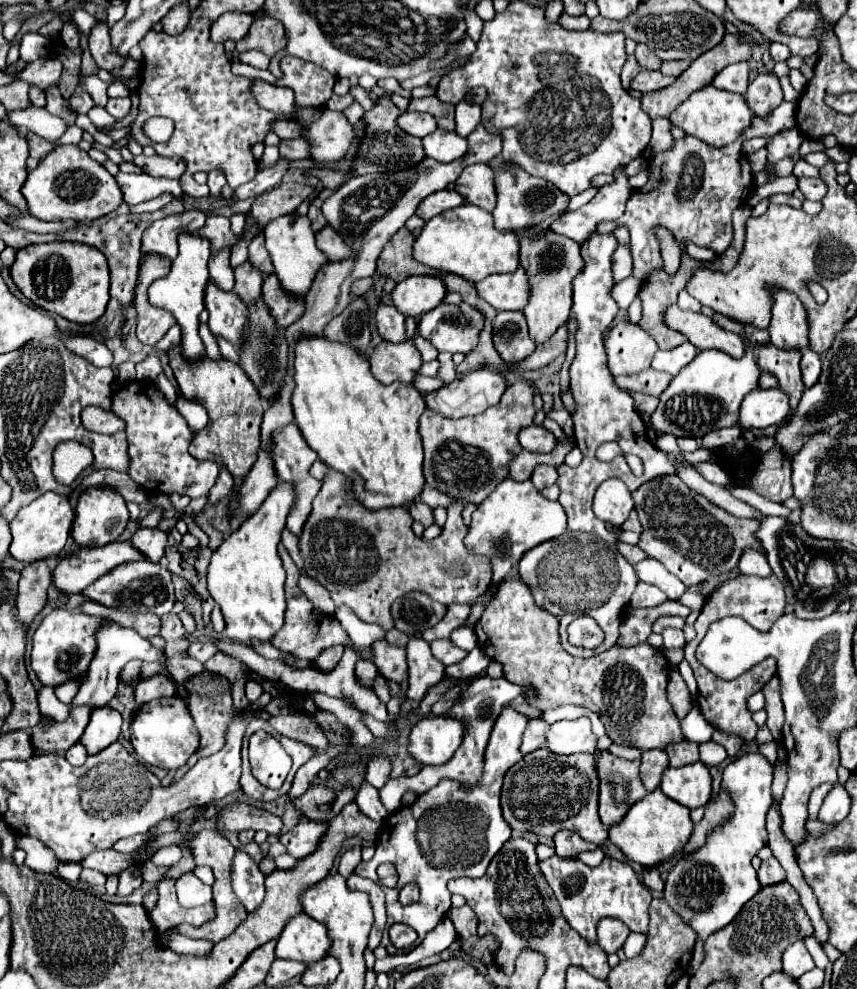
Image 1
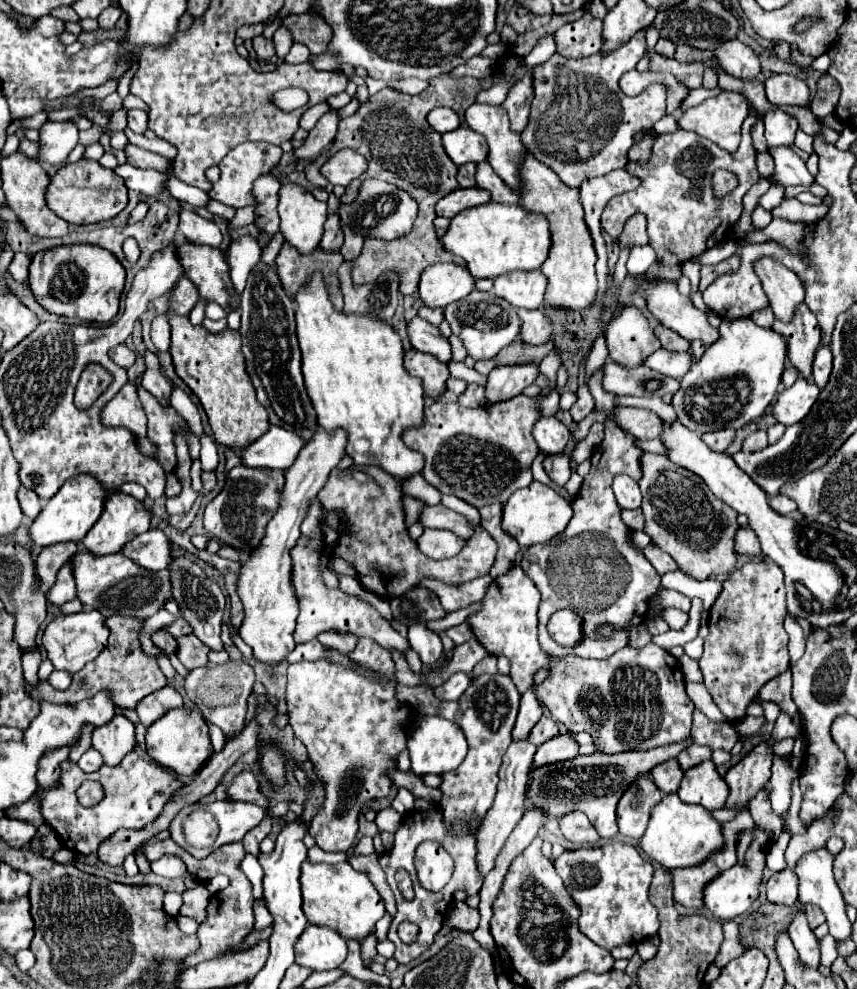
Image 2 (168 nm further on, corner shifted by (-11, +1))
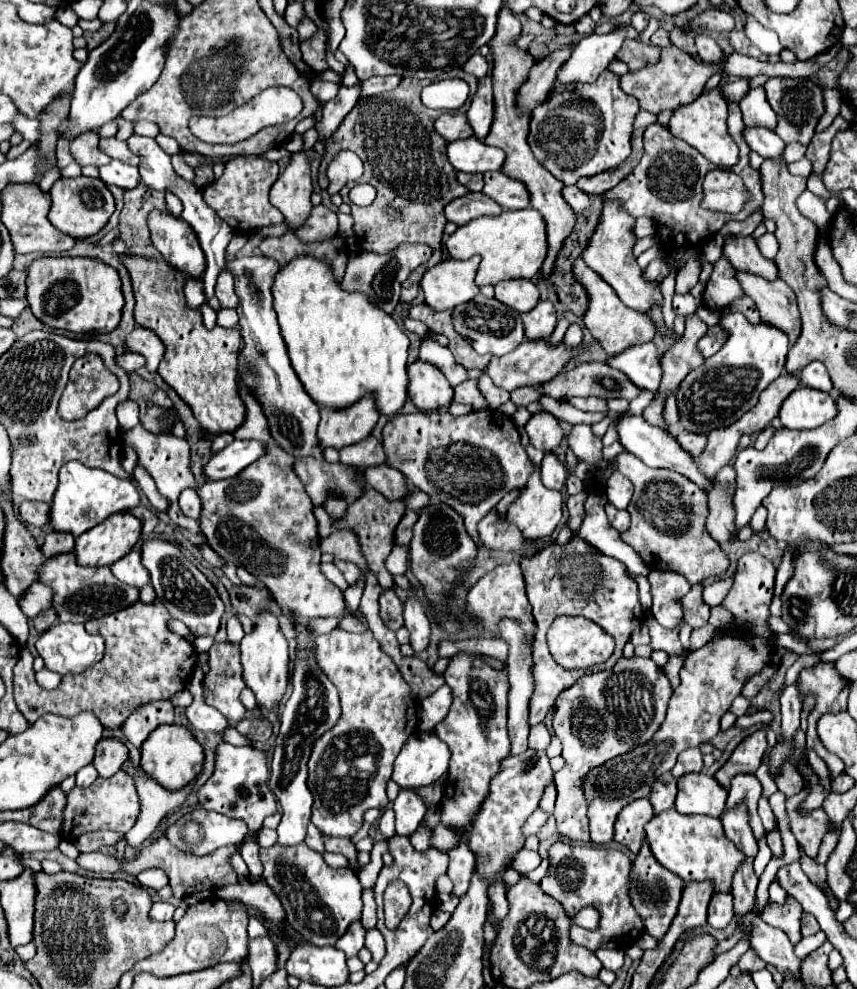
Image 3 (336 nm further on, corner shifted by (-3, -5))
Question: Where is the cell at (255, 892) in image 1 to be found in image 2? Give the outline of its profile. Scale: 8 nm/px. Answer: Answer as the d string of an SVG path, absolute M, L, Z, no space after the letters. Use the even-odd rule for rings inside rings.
M260 898L260 900L254 900L254 914L256 914L256 924L254 928L266 928L272 924L272 916L270 916L270 910L266 906L266 900Z

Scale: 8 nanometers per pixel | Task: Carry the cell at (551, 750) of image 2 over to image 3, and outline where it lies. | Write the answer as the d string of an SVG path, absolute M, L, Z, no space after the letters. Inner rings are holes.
M526 750L524 754L516 756L506 756L500 762L498 774L490 782L490 792L486 800L482 802L478 816L472 822L472 832L470 834L460 834L452 826L436 826L432 830L430 846L440 850L440 852L450 852L452 848L458 848L462 842L468 844L476 858L476 872L486 878L486 884L492 886L496 876L504 870L504 864L524 848L524 834L522 826L526 818L538 808L540 798L544 794L544 786L552 780L554 772L550 768L548 756L540 750Z

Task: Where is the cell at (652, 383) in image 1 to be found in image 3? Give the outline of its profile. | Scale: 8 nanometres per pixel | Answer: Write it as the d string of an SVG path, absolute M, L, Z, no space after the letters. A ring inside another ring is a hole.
M606 362L578 364L568 372L558 374L550 382L540 384L540 394L554 400L570 400L574 396L598 396L598 398L626 398L632 400L640 390L620 372L608 368Z

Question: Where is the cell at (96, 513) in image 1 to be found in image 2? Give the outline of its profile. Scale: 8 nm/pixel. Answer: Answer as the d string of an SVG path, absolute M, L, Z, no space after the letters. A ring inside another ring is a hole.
M114 492L114 494L110 494L106 498L102 516L94 524L94 528L90 528L90 532L80 540L80 546L86 548L88 552L96 554L96 556L120 552L126 542L130 542L132 538L136 538L138 534L142 534L142 532L146 532L150 528L150 518L152 518L150 512L142 506L140 500L136 500L136 498L132 498L132 496L124 494L124 492Z

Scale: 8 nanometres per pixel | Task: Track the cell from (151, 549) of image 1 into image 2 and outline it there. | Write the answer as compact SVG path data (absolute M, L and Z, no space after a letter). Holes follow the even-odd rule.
M150 528L148 532L126 542L122 554L142 564L146 570L158 572L168 568L172 560L172 542L160 528Z

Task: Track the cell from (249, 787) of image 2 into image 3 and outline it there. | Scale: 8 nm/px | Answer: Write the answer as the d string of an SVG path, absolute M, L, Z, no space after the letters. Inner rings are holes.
M228 742L218 744L214 754L214 772L198 790L202 808L220 812L228 818L244 820L250 832L258 832L262 828L262 820L278 810L274 792L268 788L266 754L254 746L232 746Z

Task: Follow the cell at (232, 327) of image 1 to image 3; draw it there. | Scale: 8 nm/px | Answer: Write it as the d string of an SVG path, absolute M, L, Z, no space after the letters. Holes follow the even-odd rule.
M152 210L148 214L148 228L152 244L166 262L192 278L200 278L204 274L206 258L192 226L186 220L168 214L168 210Z

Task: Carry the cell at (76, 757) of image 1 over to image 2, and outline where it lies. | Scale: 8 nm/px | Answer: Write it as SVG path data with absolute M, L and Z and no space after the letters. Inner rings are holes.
M94 748L86 750L86 752L82 754L82 758L78 760L78 766L80 766L84 772L94 772L94 770L98 770L102 764L104 764L104 762L102 762L102 756L100 756L100 752L94 750Z

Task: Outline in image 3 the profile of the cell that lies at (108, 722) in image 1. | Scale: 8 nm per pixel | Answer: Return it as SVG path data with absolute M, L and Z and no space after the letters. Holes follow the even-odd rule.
M102 738L96 746L96 756L92 764L102 778L110 778L120 770L126 758L128 758L128 750L120 740Z

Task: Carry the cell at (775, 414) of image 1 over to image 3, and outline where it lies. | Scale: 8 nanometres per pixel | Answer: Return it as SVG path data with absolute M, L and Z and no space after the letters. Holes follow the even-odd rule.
M798 388L780 410L780 420L786 428L794 430L812 430L822 426L824 422L836 418L838 406L828 392L820 392L814 388Z

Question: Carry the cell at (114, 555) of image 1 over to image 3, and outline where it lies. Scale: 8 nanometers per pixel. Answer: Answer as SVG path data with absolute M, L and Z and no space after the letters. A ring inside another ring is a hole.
M34 582L24 594L18 596L18 604L28 618L34 618L42 610L50 608L50 588L42 586L40 582Z

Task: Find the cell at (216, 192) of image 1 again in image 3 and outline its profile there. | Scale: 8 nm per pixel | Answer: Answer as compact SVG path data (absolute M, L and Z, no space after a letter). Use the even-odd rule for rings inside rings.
M238 156L230 160L224 168L224 174L214 180L210 186L202 190L204 202L222 218L230 224L234 232L250 232L250 230L260 230L264 226L280 224L284 220L282 212L278 208L270 208L268 192L270 186L278 178L278 164L270 160L262 160L258 156Z

